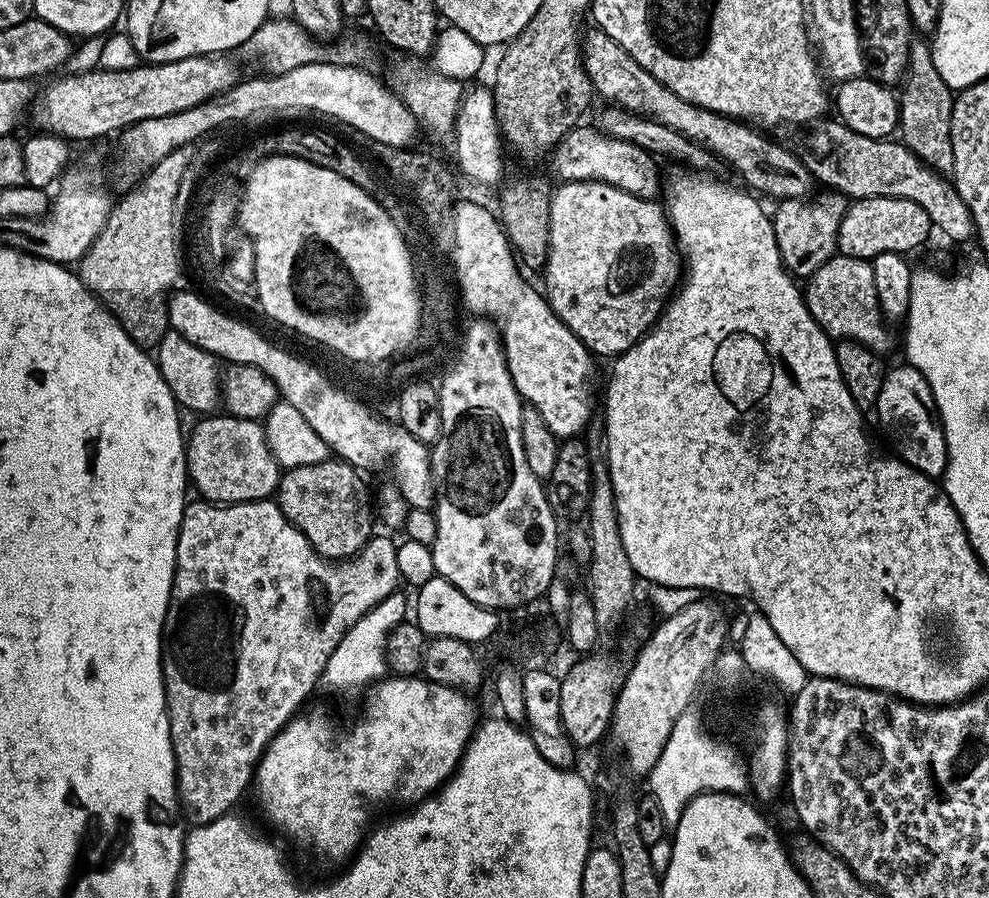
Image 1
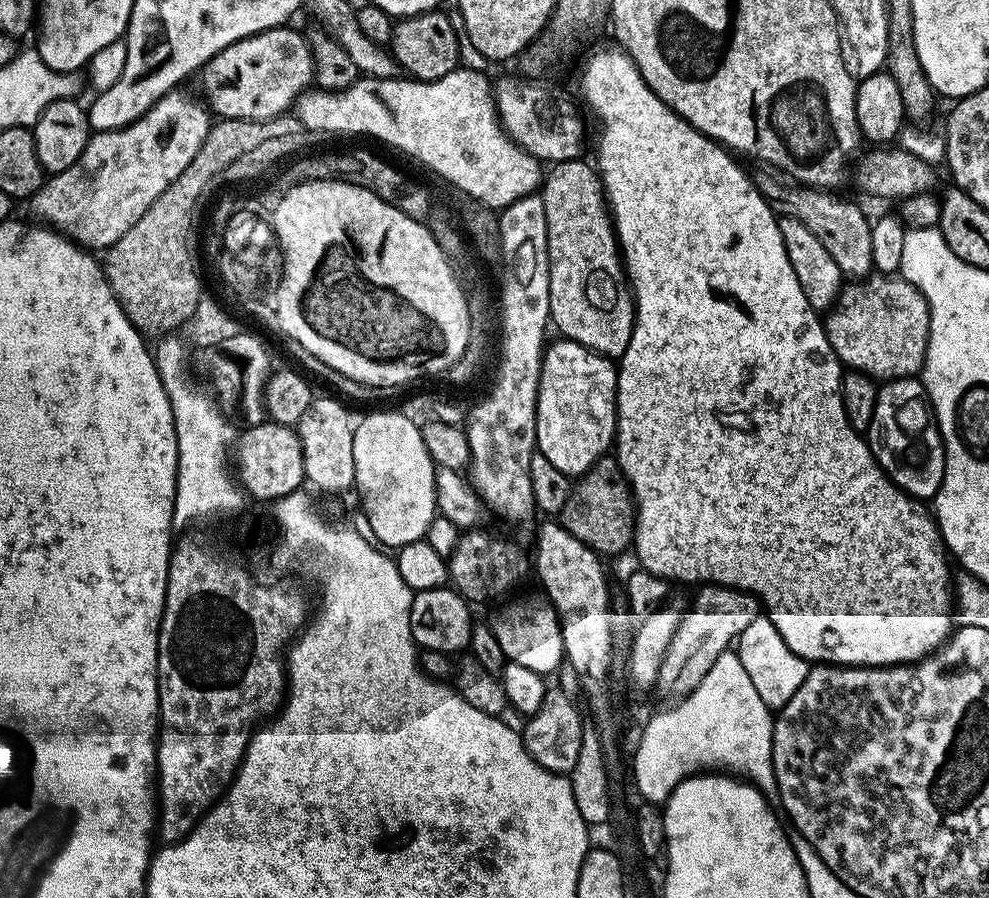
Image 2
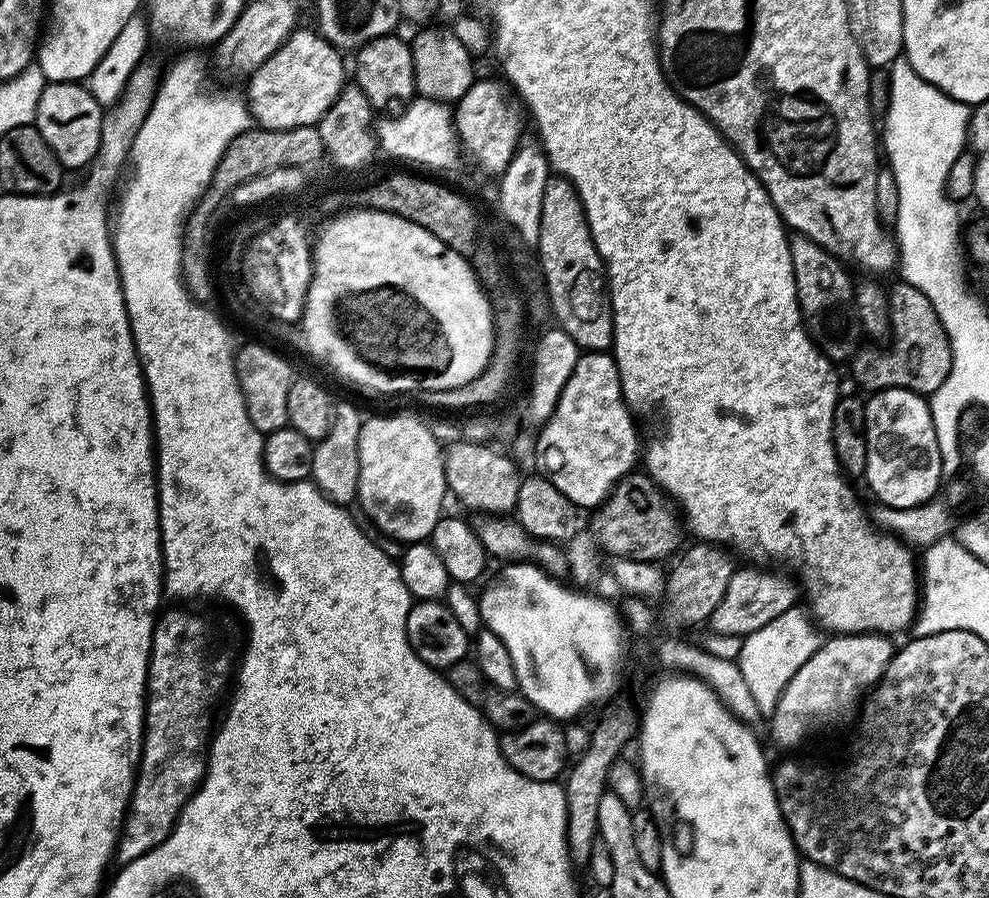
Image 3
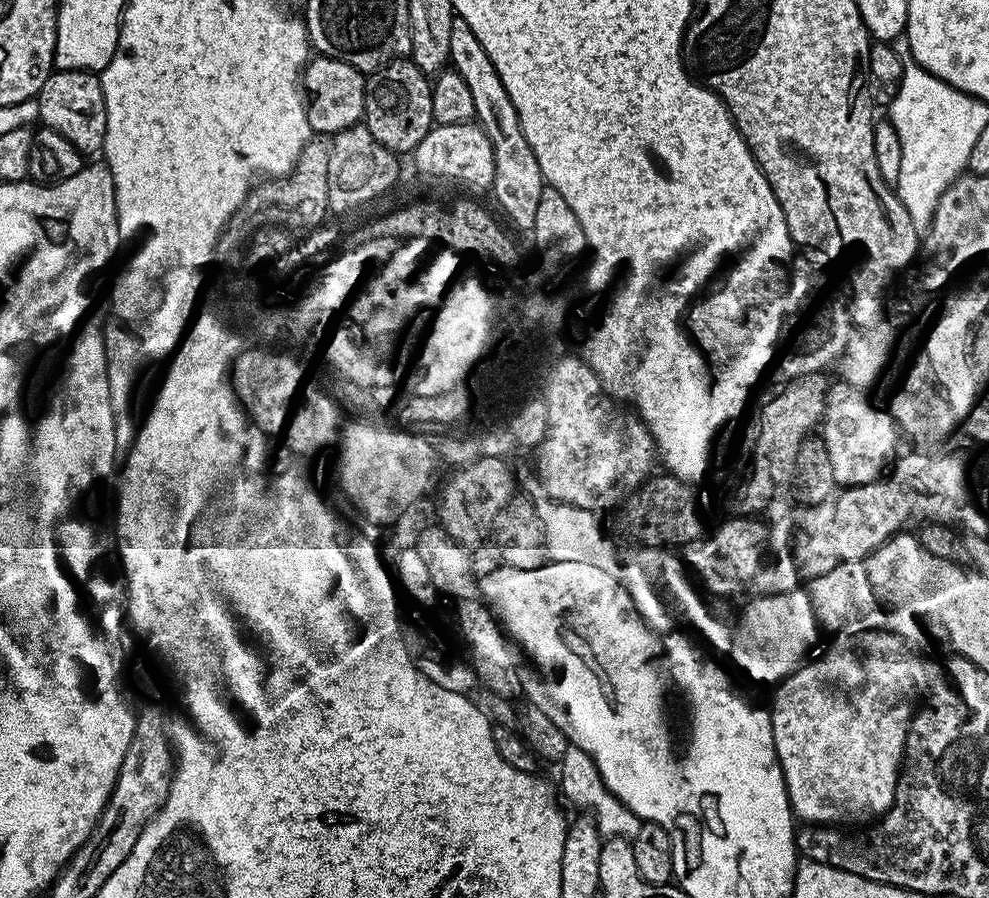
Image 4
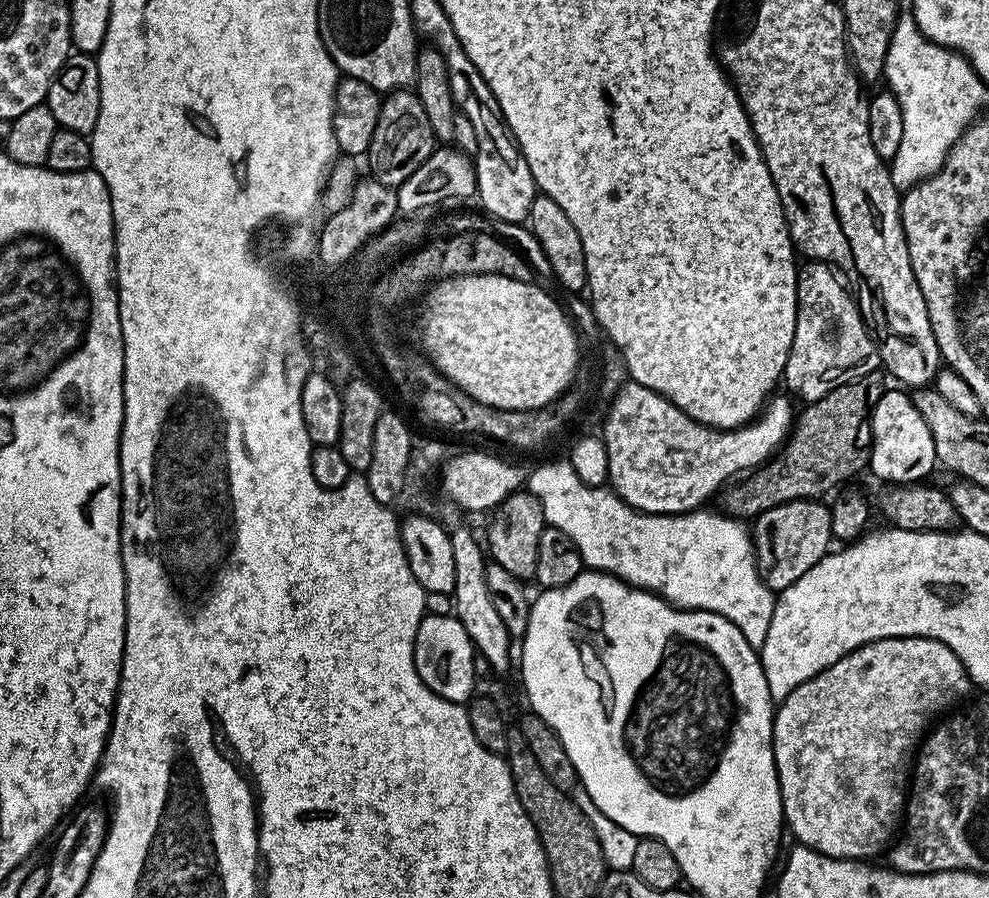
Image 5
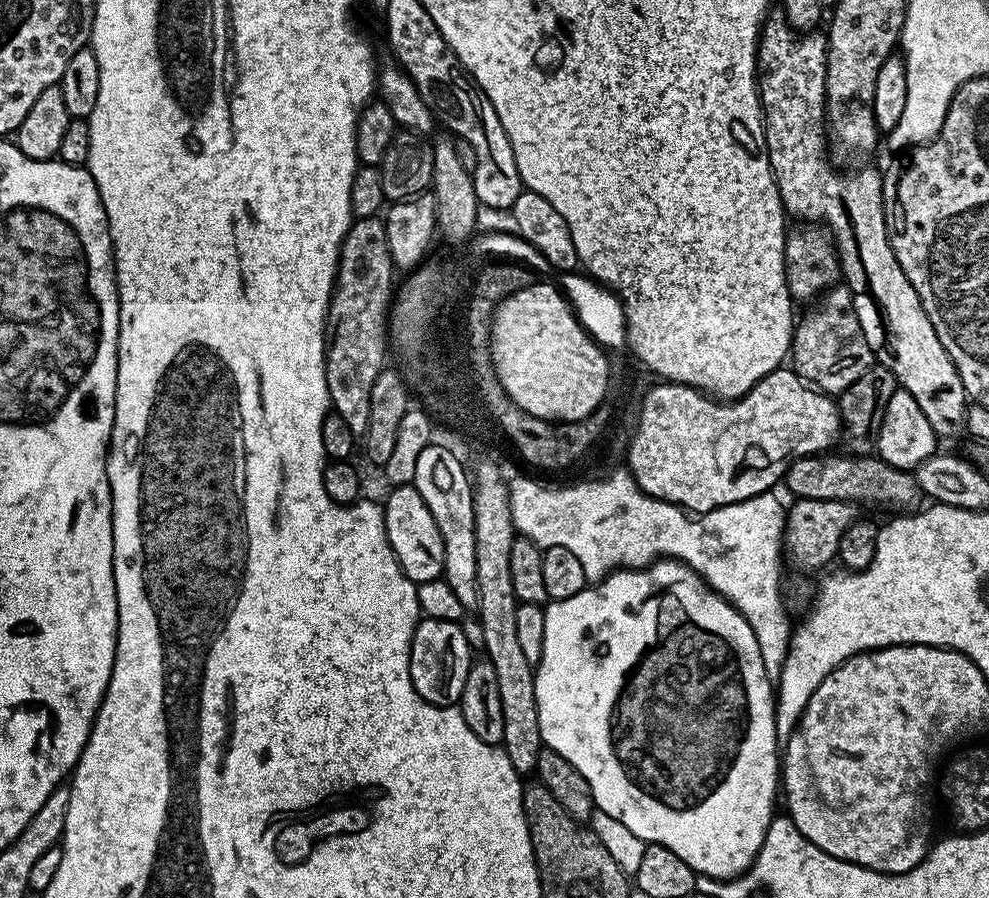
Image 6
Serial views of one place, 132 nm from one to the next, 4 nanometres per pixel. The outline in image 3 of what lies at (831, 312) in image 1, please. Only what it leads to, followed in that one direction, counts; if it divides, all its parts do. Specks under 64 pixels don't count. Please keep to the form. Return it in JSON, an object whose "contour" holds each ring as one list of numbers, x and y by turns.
{"contour":[[897,282,890,288,888,301,892,323,888,352,883,352,880,346,861,347,850,361,852,376,869,393,881,392,883,388,905,388,922,397,931,397,950,374,952,351,946,330,922,290]]}

